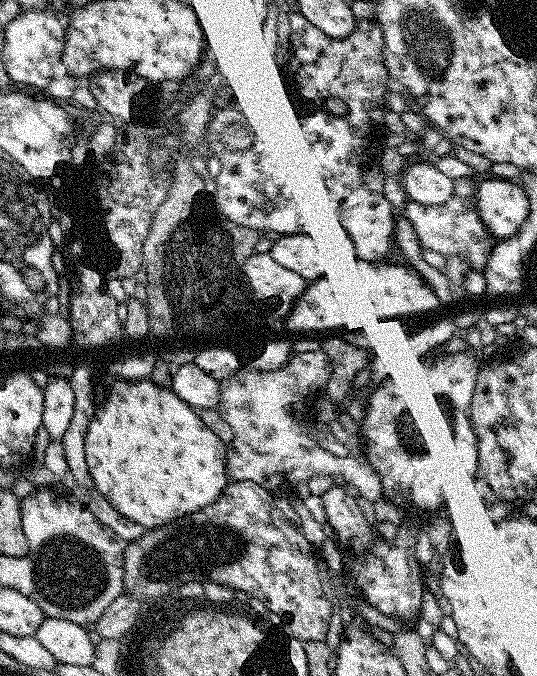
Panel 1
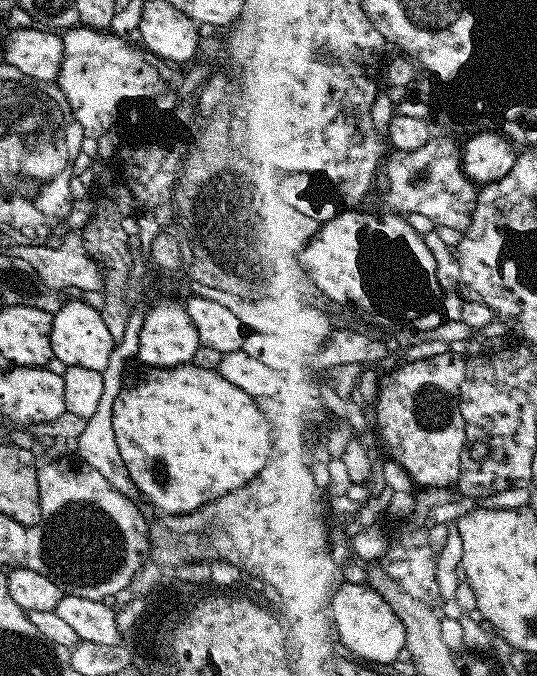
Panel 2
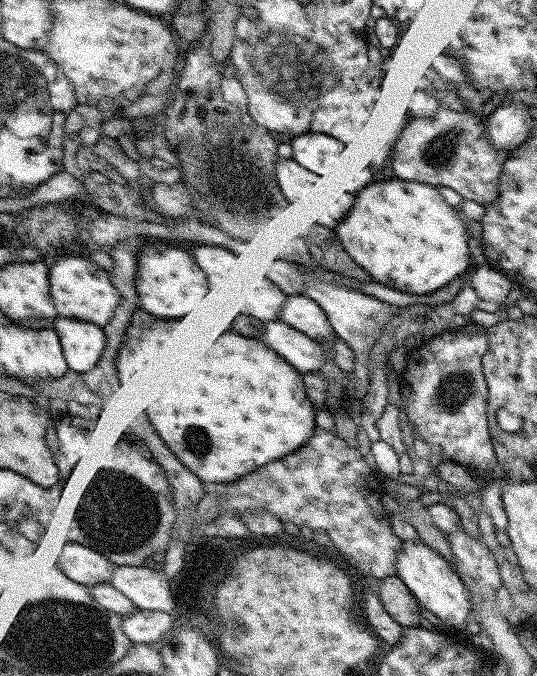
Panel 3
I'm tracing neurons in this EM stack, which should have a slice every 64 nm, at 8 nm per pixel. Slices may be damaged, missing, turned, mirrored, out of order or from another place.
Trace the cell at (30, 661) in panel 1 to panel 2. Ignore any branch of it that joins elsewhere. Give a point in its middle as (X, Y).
(51, 624)

